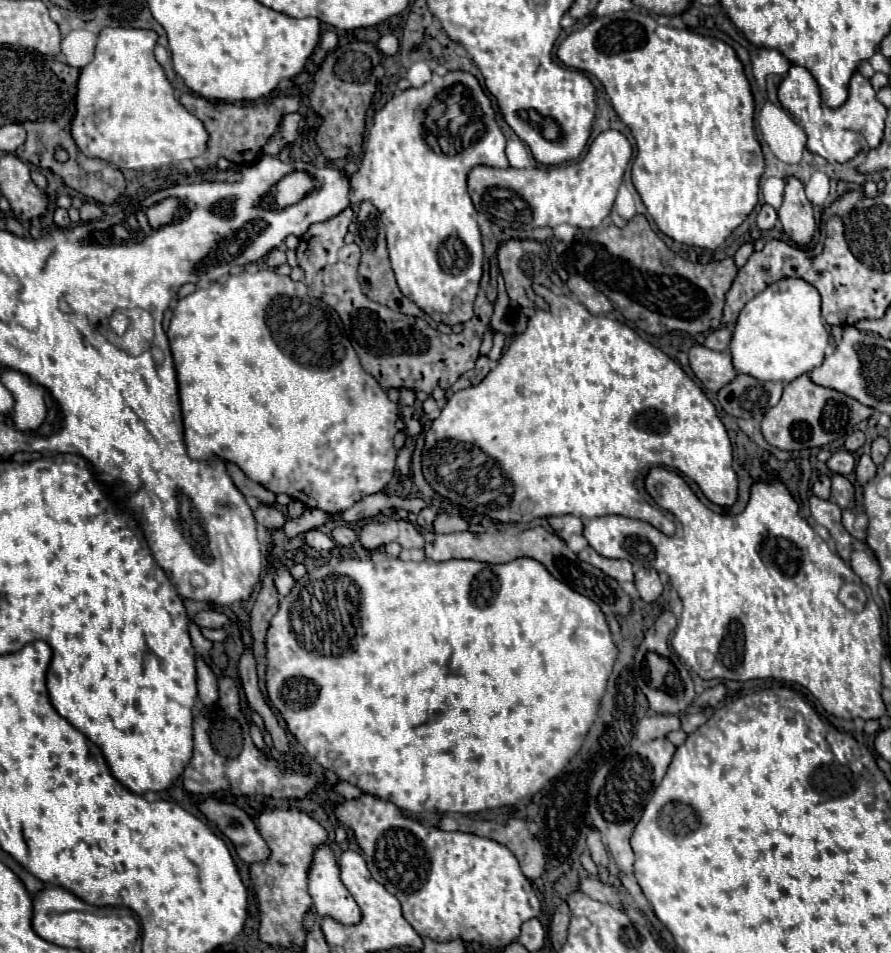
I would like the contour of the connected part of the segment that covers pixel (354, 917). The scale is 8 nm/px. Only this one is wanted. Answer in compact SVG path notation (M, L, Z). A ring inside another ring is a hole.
M328 843L320 845L312 857L308 889L320 917L330 915L344 925L360 921L360 907L342 885L334 849Z

